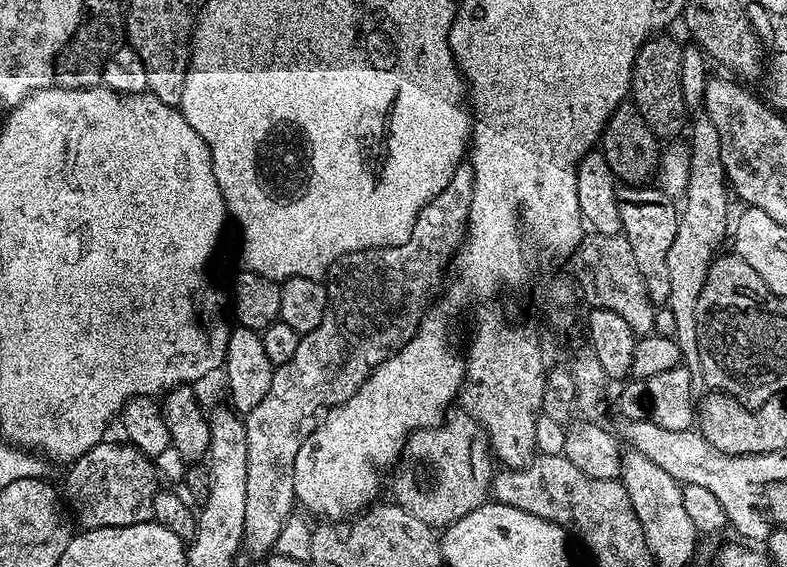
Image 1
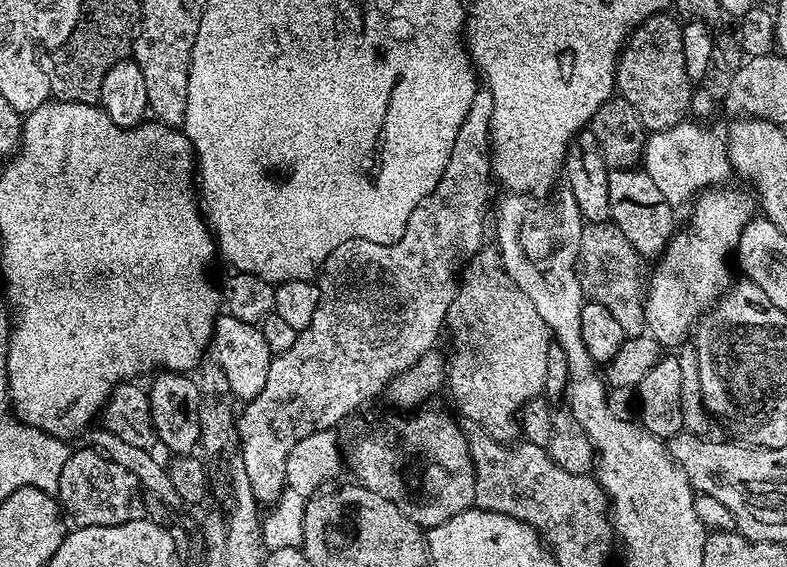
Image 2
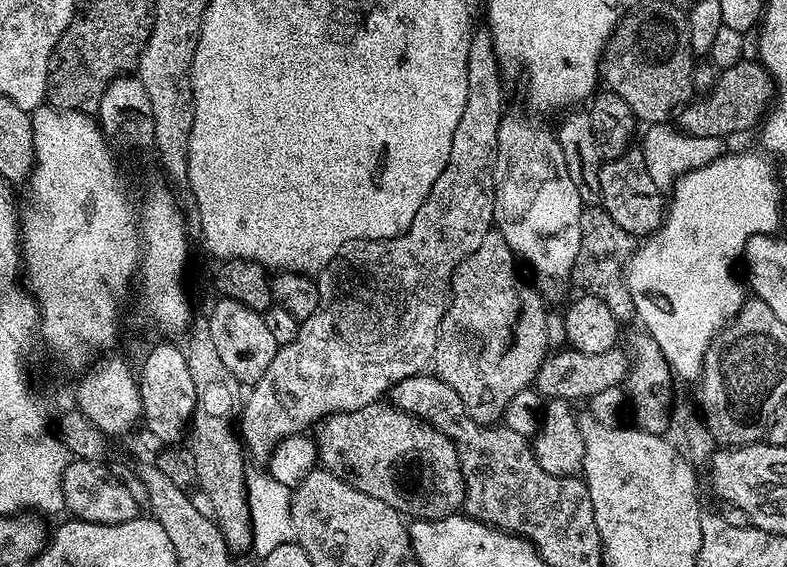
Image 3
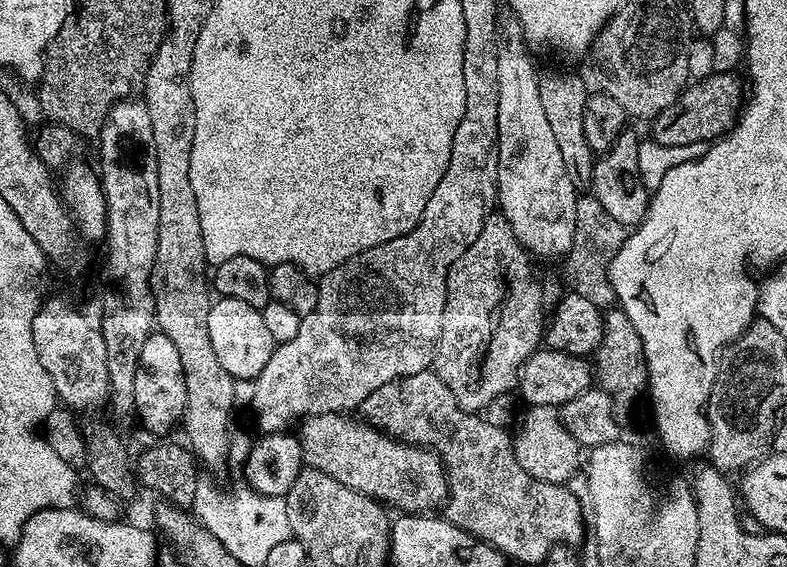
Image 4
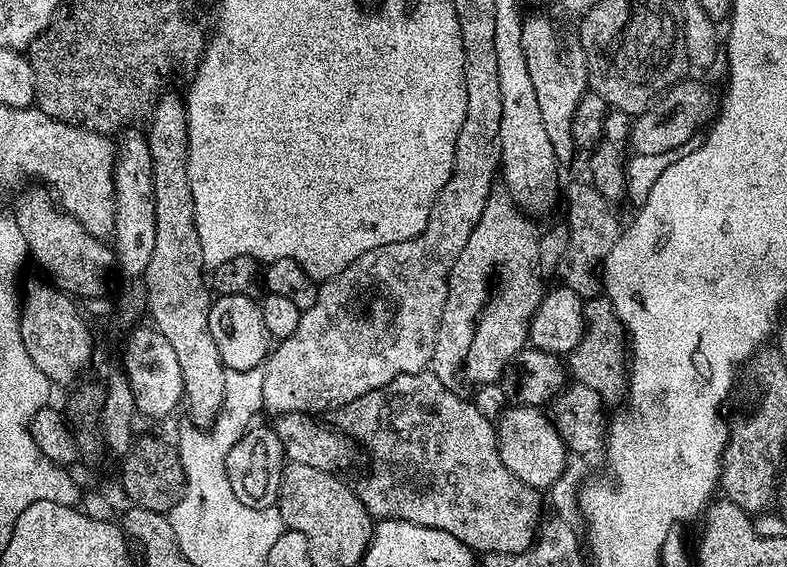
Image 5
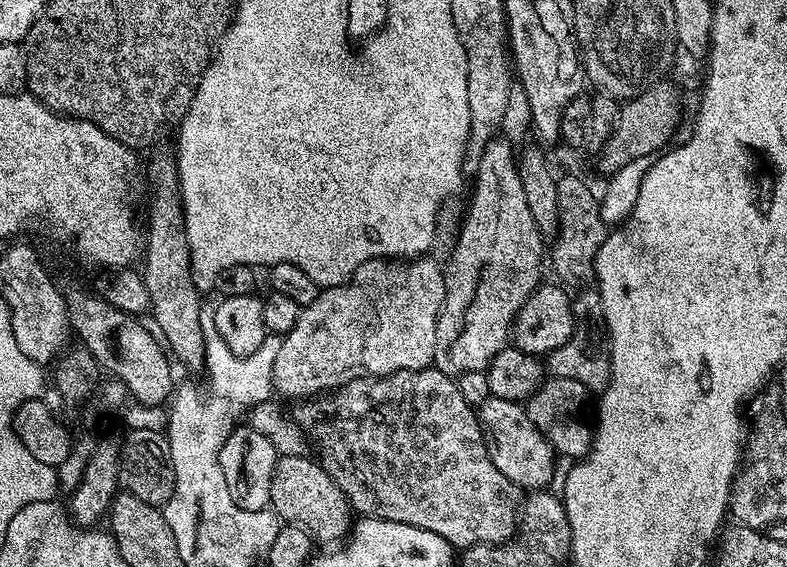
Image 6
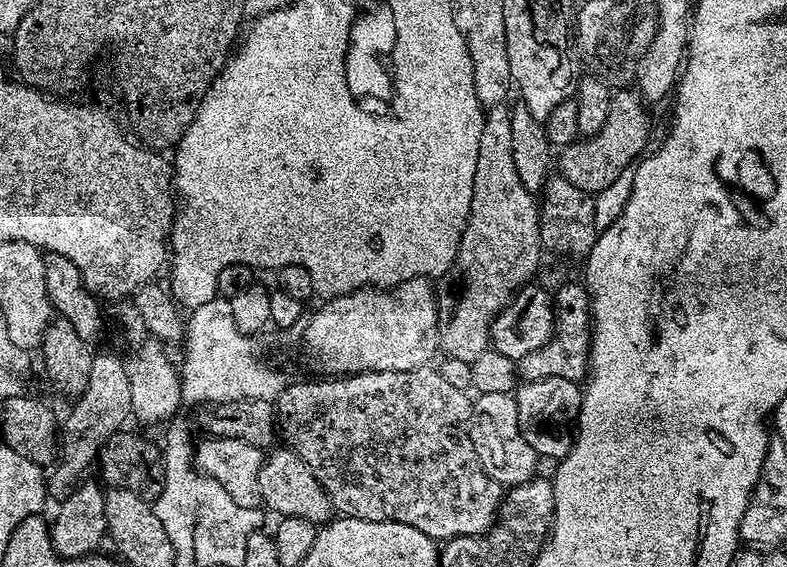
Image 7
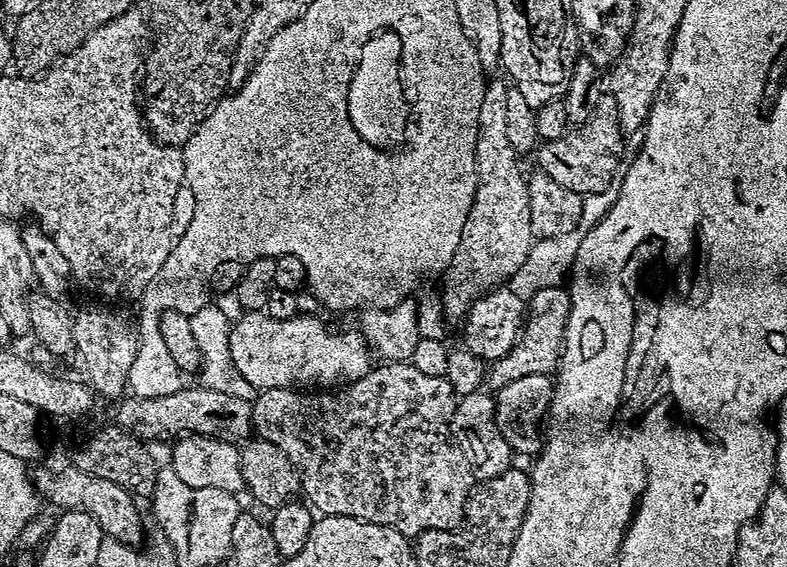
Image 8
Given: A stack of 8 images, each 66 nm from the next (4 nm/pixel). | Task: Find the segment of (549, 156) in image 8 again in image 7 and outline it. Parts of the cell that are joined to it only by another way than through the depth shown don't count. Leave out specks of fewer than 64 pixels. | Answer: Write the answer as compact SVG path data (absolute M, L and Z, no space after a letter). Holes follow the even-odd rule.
M613 91L610 114L606 114L606 123L603 124L602 130L598 130L598 134L569 144L559 153L559 175L574 182L574 186L578 186L578 190L589 194L597 194L605 190L645 151L643 148L648 144L648 131L652 128L652 120L648 117L648 112L644 107L646 104L639 91Z

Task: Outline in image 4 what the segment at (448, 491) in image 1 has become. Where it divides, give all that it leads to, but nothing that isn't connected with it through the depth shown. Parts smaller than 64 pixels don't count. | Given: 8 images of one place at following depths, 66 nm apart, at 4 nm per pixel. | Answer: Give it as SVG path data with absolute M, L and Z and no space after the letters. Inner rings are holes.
M319 412L316 416L305 416L299 421L298 439L305 465L334 478L334 482L342 482L342 486L350 486L350 490L380 501L389 509L397 508L395 511L400 514L432 514L443 509L449 492L447 471L440 457L431 449L394 439L363 419L355 420L354 417L343 412Z

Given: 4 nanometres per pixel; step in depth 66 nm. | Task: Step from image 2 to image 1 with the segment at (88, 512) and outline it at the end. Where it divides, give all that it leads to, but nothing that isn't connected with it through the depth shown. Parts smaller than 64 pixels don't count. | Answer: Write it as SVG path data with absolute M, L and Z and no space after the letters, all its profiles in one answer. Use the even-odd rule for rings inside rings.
M108 443L86 450L86 454L67 465L68 481L62 486L62 492L75 523L80 523L84 530L147 524L153 519L152 498L158 492L156 468L152 465L155 463L133 444Z

